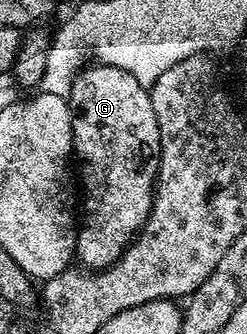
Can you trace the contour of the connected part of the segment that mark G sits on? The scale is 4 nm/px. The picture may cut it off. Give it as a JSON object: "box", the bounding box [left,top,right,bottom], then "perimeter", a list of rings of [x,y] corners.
{"box":[67,62,160,270],"perimeter":[[[99,62],[93,63],[91,66],[85,67],[83,71],[76,77],[76,81],[72,83],[72,89],[67,96],[68,108],[72,111],[72,146],[74,149],[75,159],[84,163],[84,172],[88,177],[84,180],[84,200],[82,196],[82,223],[79,225],[76,233],[76,255],[75,259],[79,261],[85,269],[103,270],[112,267],[124,252],[127,251],[128,245],[136,239],[144,223],[148,220],[148,215],[152,209],[152,197],[156,191],[156,171],[160,165],[160,131],[158,130],[158,118],[154,114],[154,106],[152,105],[152,97],[149,89],[138,82],[138,78],[134,78],[134,74],[126,74],[126,70],[118,70],[109,64]]]}

